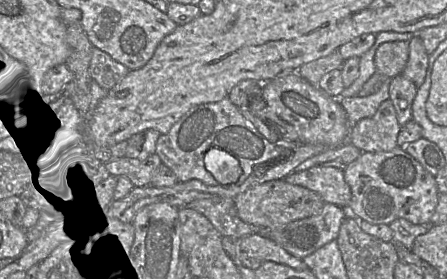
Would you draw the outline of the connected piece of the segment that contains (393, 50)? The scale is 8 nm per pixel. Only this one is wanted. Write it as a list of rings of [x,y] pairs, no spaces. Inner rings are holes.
[[[408,41],[385,42],[378,47],[375,54],[376,71],[392,79],[402,74],[408,57]]]

